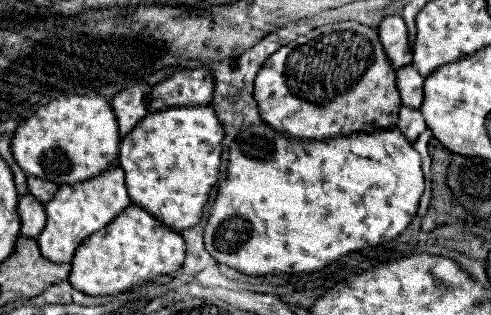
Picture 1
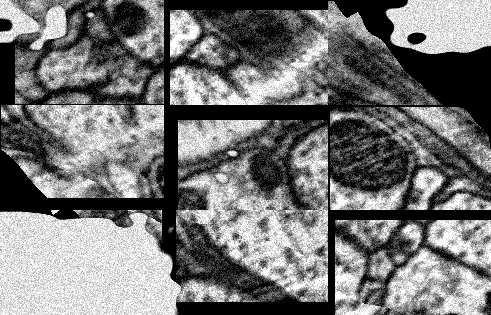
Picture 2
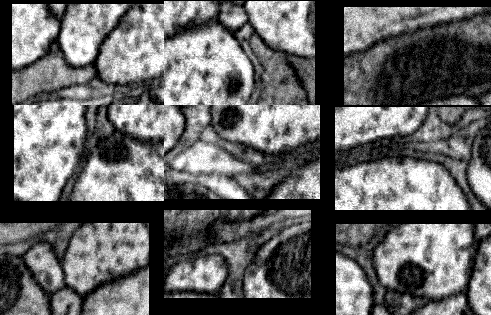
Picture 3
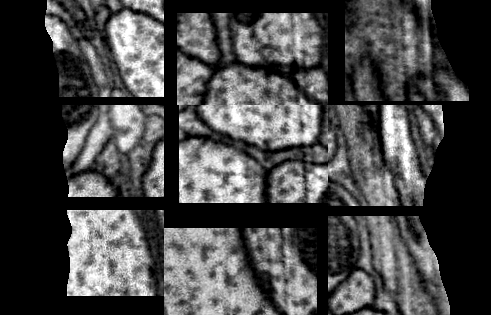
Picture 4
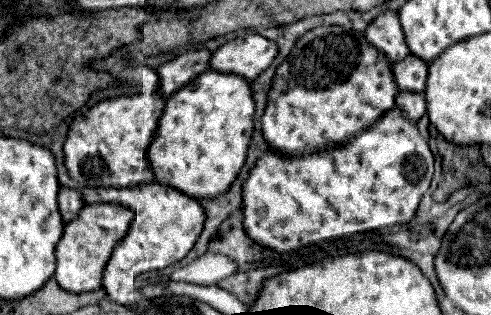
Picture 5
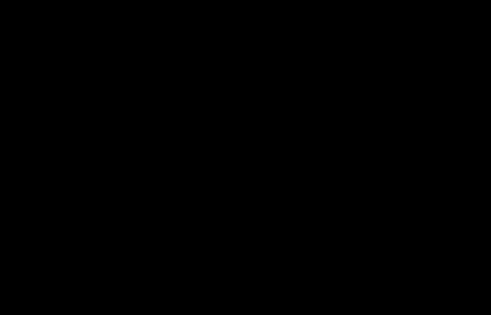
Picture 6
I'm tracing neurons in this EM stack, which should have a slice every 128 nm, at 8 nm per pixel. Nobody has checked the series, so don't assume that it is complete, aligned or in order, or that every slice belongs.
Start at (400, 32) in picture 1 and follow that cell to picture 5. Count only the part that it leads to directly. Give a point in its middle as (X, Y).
(385, 33)

